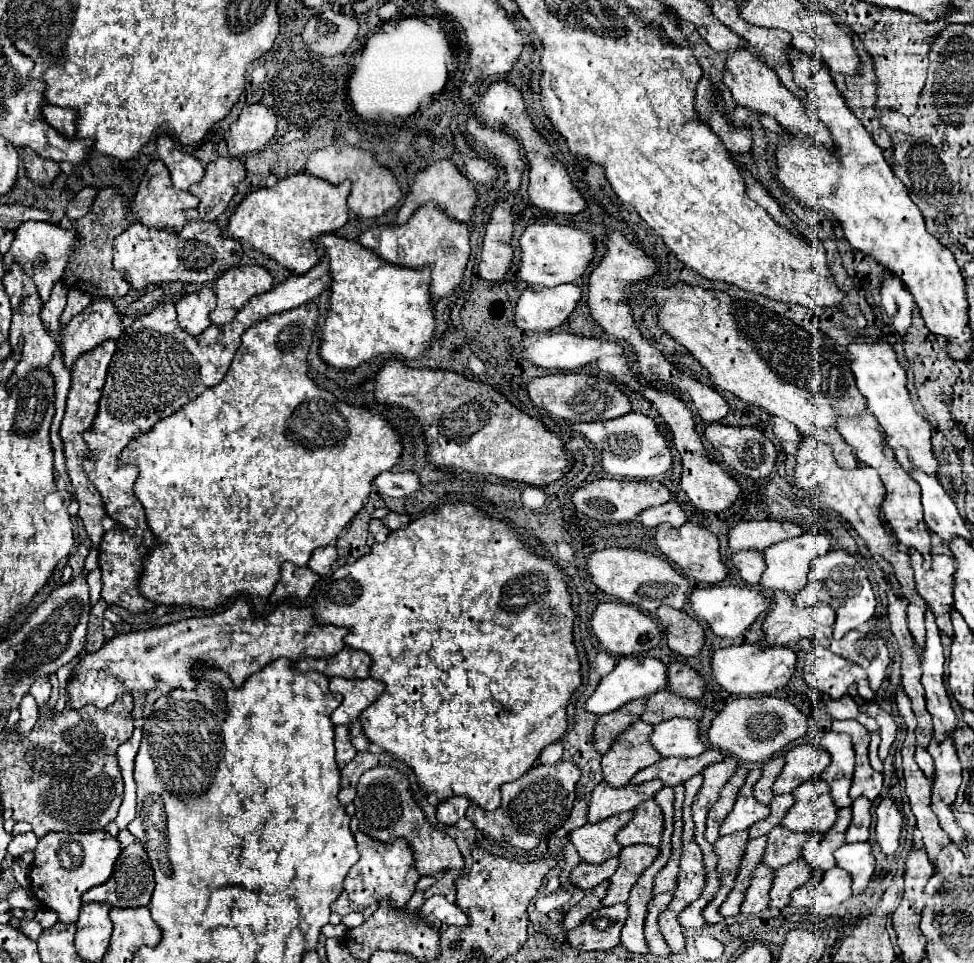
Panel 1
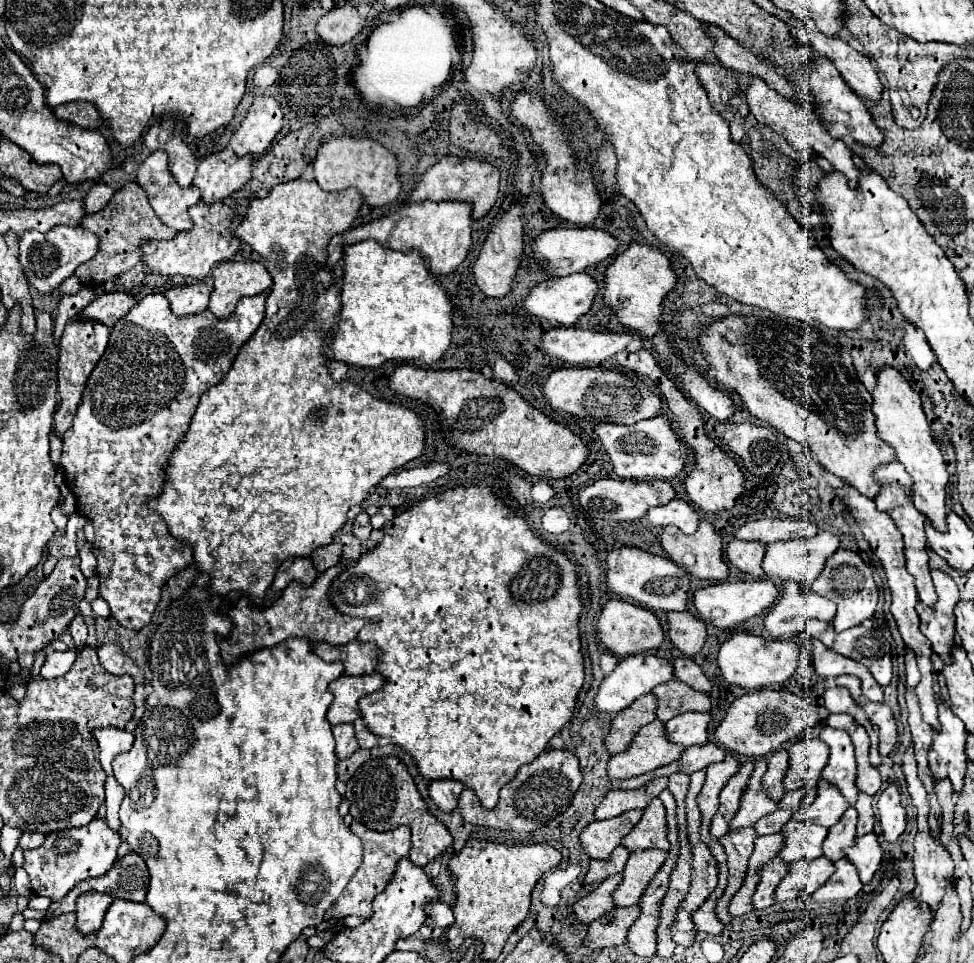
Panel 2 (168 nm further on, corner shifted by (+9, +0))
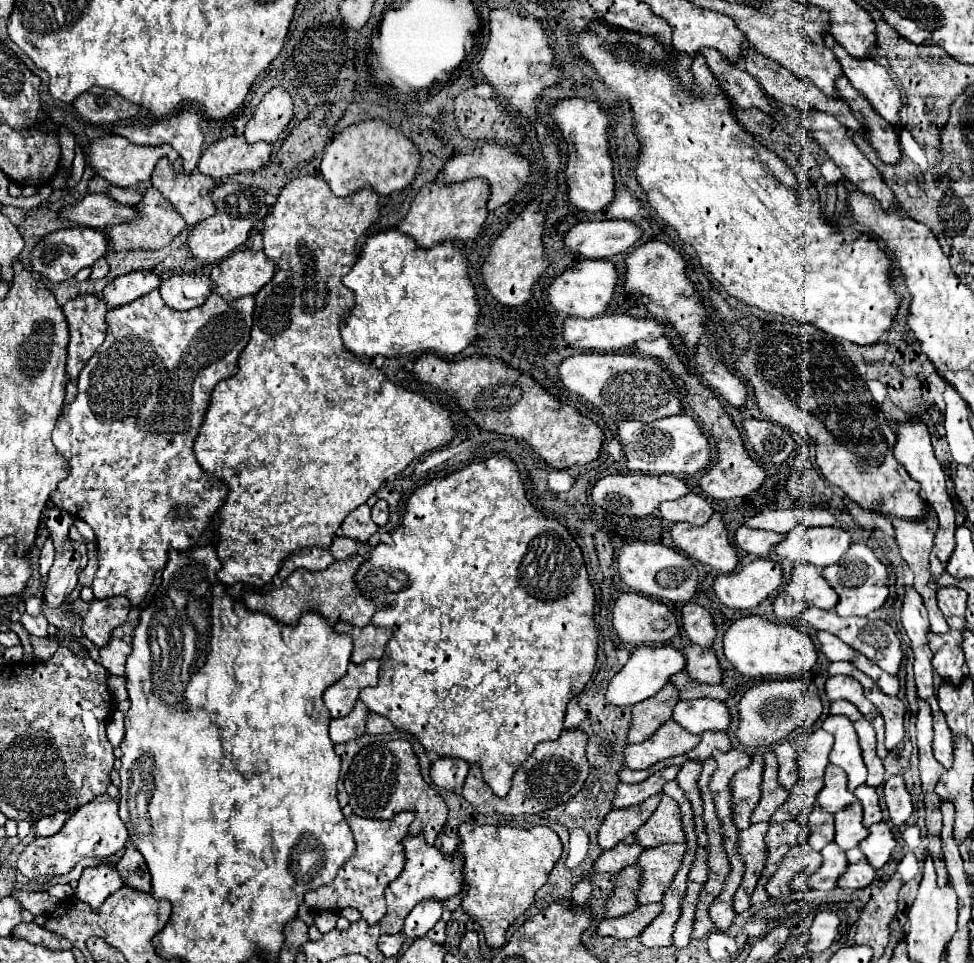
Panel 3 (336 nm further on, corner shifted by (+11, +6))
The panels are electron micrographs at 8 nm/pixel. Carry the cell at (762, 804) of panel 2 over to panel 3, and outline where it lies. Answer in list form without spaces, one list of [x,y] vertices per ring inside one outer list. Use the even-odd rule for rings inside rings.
[[[773,752],[763,754],[763,760],[765,760],[765,770],[763,770],[763,782],[761,782],[761,800],[751,814],[751,822],[767,822],[771,814],[789,796],[789,792],[781,788],[777,782],[777,758],[773,756]]]

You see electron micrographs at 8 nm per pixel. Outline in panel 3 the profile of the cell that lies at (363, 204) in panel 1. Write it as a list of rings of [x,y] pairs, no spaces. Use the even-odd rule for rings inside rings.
[[[367,120],[351,124],[335,134],[335,138],[325,146],[319,170],[335,196],[349,196],[361,188],[371,188],[379,196],[389,196],[411,184],[417,164],[417,148],[407,136],[387,126],[383,120]]]

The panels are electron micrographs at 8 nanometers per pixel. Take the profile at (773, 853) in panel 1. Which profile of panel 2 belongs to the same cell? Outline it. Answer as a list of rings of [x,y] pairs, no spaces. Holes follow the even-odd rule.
[[[789,820],[783,826],[785,846],[779,852],[779,858],[785,862],[797,862],[801,858],[823,856],[823,840],[827,838],[827,828],[811,822]]]

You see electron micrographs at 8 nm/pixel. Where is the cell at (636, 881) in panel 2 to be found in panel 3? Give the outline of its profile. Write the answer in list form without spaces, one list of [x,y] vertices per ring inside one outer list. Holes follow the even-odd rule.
[[[661,844],[655,848],[645,848],[637,860],[641,868],[641,886],[637,890],[637,902],[661,902],[669,880],[681,864],[685,844]]]

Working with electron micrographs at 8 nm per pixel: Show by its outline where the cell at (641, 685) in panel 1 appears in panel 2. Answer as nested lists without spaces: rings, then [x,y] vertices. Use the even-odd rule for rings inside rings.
[[[639,654],[639,656],[629,656],[625,660],[621,660],[617,664],[617,668],[613,670],[613,674],[609,674],[601,688],[599,688],[599,694],[595,698],[595,704],[597,704],[597,710],[601,712],[621,712],[623,708],[629,708],[639,696],[643,694],[649,694],[657,684],[663,684],[667,680],[673,680],[673,666],[669,660],[665,658],[659,658],[655,654]]]

